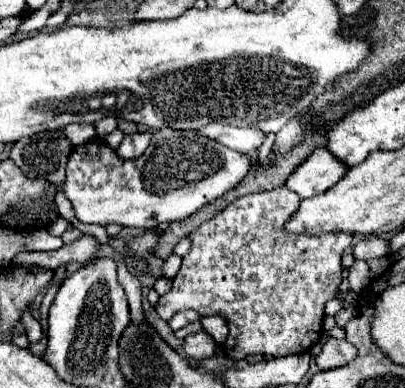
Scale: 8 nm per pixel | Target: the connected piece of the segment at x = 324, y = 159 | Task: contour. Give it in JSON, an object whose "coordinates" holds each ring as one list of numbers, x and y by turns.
{"coordinates":[[315,148,303,164,299,164,287,178,287,188,299,194,299,198,311,198,331,188,347,172,345,164,329,156,325,148]]}

